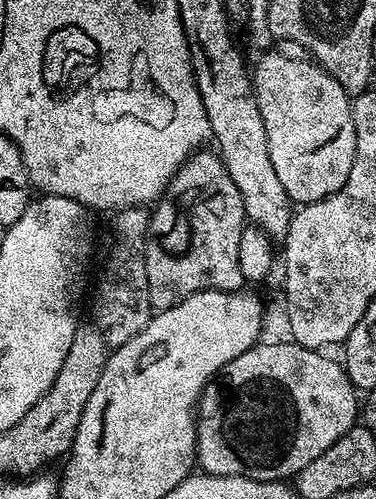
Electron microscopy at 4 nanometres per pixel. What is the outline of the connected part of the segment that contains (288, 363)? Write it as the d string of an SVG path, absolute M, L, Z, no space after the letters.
M285 341L285 343L264 342L257 342L256 346L246 349L246 353L234 357L234 361L230 361L220 370L219 375L205 387L203 395L200 396L198 414L196 415L196 462L199 470L205 475L241 475L271 483L288 481L302 469L306 469L306 465L310 465L310 461L314 461L314 457L322 457L322 453L326 453L326 449L330 449L330 445L334 445L334 441L338 441L338 437L342 437L342 433L357 426L358 403L356 407L356 398L358 398L358 392L352 386L350 377L345 373L343 362L336 360L335 363L328 356L331 354L320 349L303 347L301 343L291 341Z

